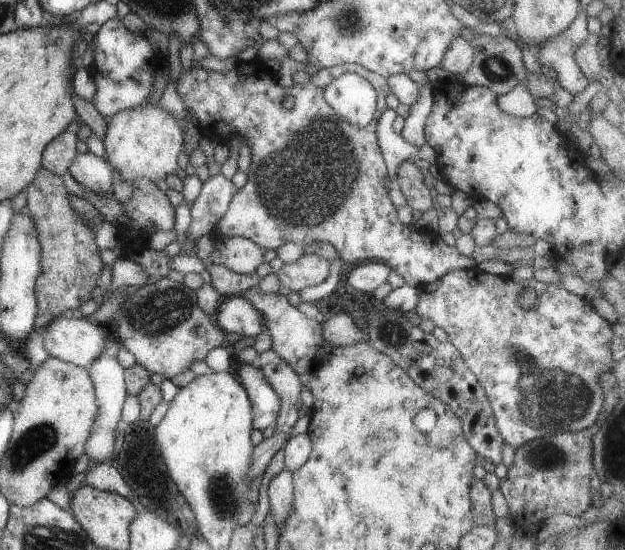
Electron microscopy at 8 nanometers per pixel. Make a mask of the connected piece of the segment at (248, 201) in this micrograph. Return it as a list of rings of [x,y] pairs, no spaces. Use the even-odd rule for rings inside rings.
[[[260,58],[242,62],[230,72],[211,72],[202,67],[182,69],[176,90],[190,116],[198,120],[199,127],[206,126],[206,134],[214,134],[215,128],[216,134],[222,134],[224,140],[242,138],[252,150],[247,172],[249,180],[242,189],[237,190],[230,202],[230,230],[226,230],[230,234],[216,235],[214,232],[214,238],[243,237],[265,251],[276,251],[290,242],[304,247],[312,242],[326,242],[336,248],[344,263],[384,262],[402,275],[405,283],[416,287],[432,284],[448,272],[478,268],[472,258],[460,254],[455,246],[447,246],[438,233],[400,222],[398,210],[389,197],[391,180],[376,135],[378,120],[388,109],[386,98],[391,92],[388,82],[382,76],[368,72],[368,82],[377,93],[378,108],[370,124],[356,127],[336,116],[325,98],[324,88],[344,73],[341,66],[334,66],[316,72],[306,84],[282,88]],[[284,96],[294,100],[294,108],[289,111],[282,108]]]

